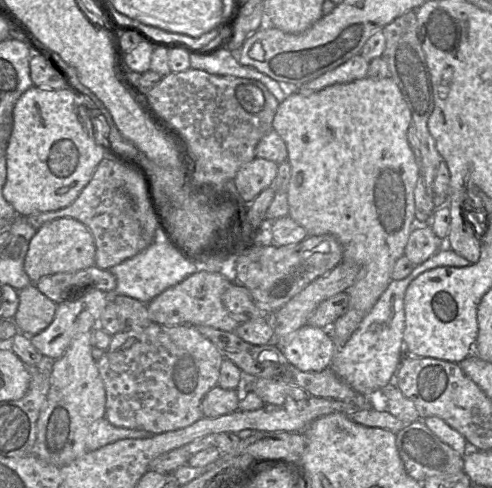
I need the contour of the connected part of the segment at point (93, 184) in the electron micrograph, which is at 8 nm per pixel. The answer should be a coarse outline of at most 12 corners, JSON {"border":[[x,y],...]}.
{"border":[[105,155],[71,204],[29,215],[34,229],[73,218],[110,269],[154,240],[139,224],[124,167]]}

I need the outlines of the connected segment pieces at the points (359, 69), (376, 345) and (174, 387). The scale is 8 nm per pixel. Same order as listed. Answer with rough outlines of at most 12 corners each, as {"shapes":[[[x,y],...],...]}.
{"shapes":[[[357,54],[335,69],[297,86],[310,95],[334,84],[367,77],[369,64]],[[444,246],[392,279],[329,368],[376,397],[404,357],[404,296],[421,273],[468,267]],[[192,325],[133,329],[97,366],[114,426],[203,417],[223,355]]]}

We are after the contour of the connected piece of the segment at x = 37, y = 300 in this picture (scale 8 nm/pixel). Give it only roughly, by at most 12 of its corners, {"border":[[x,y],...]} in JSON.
{"border":[[30,283],[18,290],[12,320],[33,336],[52,322],[56,304]]}

